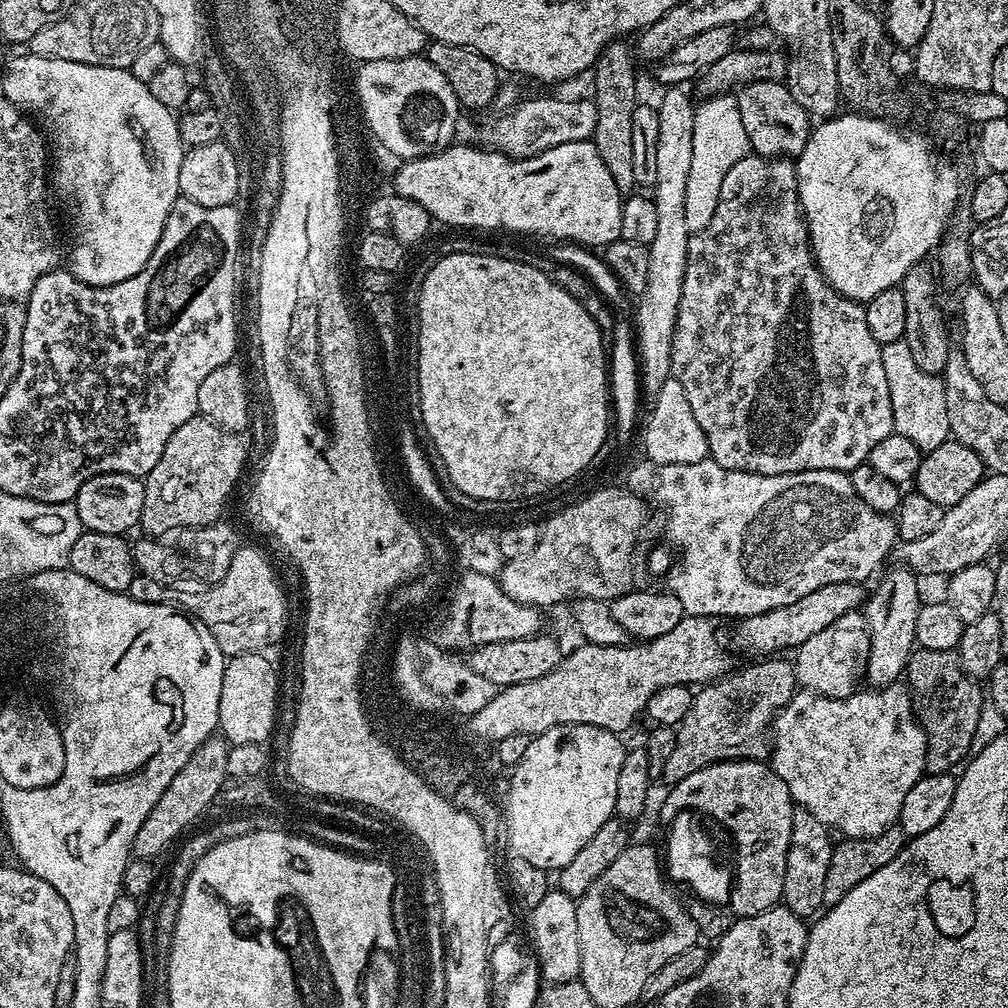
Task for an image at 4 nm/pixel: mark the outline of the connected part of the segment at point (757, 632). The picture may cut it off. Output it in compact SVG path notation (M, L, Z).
M834 582L830 586L821 586L819 590L813 590L806 594L806 598L798 598L798 602L790 602L790 606L778 606L778 610L766 610L766 614L754 614L745 616L739 621L736 628L736 640L748 652L753 652L753 657L768 658L773 654L784 654L789 650L795 650L814 638L821 630L826 630L842 614L850 614L857 611L866 599L865 585L860 582Z

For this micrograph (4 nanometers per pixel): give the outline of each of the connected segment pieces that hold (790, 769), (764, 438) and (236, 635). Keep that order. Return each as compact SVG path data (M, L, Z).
M900 682L888 684L885 688L872 688L867 690L868 692L864 691L857 690L851 696L841 700L826 698L818 695L817 692L796 691L790 698L790 702L786 702L786 706L775 718L774 739L770 744L770 767L778 774L778 778L782 778L782 782L786 782L793 801L799 807L810 810L810 814L814 814L814 818L818 818L818 822L825 824L829 830L836 831L837 828L841 832L839 834L841 837L853 840L877 836L882 834L882 830L893 827L899 821L902 802L910 791L910 786L914 786L914 782L918 782L926 772L924 766L926 762L926 734L916 721L916 712L912 709L912 693Z
M749 154L744 156L734 166L730 166L726 178L722 178L722 190L718 190L718 206L714 206L714 215L710 218L710 223L701 232L693 232L688 237L688 253L686 254L686 274L682 278L682 298L678 298L678 314L676 315L676 325L674 326L674 338L672 339L672 371L671 379L682 382L682 390L686 398L690 401L690 410L694 410L694 418L698 426L706 434L708 443L708 455L718 466L722 466L728 472L757 472L767 476L777 476L778 474L790 474L791 472L805 472L806 470L830 470L831 472L851 473L852 469L867 461L870 450L882 442L882 438L893 435L894 415L890 404L890 386L886 382L886 369L882 366L882 345L876 341L874 334L870 334L870 326L866 326L866 310L864 304L858 300L846 298L830 286L830 282L820 273L820 268L816 264L816 259L812 256L812 244L808 240L808 223L804 221L804 211L800 209L800 199L798 198L798 178L796 177L796 166L791 159L777 158L774 156L757 156Z
M241 546L234 554L234 562L230 562L230 570L226 570L226 578L222 578L217 584L210 584L196 590L200 592L183 592L180 588L183 587L169 586L149 576L136 574L133 575L126 594L131 600L138 602L179 606L194 618L198 618L198 622L202 622L202 626L206 626L206 630L210 630L210 634L214 634L214 642L218 642L225 657L267 649L267 644L274 643L284 632L284 622L286 623L285 591L280 588L277 569L272 569L271 562L256 548Z

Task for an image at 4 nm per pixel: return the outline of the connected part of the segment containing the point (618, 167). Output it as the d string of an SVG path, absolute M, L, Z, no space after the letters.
M621 38L611 40L594 65L594 73L596 72L594 103L598 122L594 126L591 141L598 150L602 163L606 165L606 170L610 170L610 178L614 178L614 186L618 186L621 194L631 193L637 187L634 178L634 110L638 103L635 63L637 64L633 45L627 39Z

